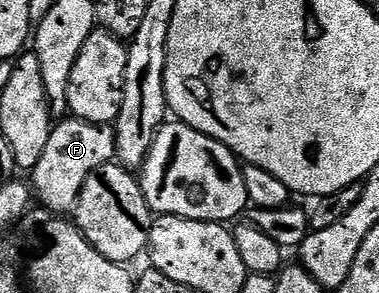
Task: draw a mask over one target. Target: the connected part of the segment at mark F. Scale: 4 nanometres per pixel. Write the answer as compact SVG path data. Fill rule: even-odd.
M73 118L55 123L44 155L32 169L32 192L37 203L55 214L69 213L78 202L84 182L88 182L88 174L115 159L115 146L114 130L109 124L89 124Z

